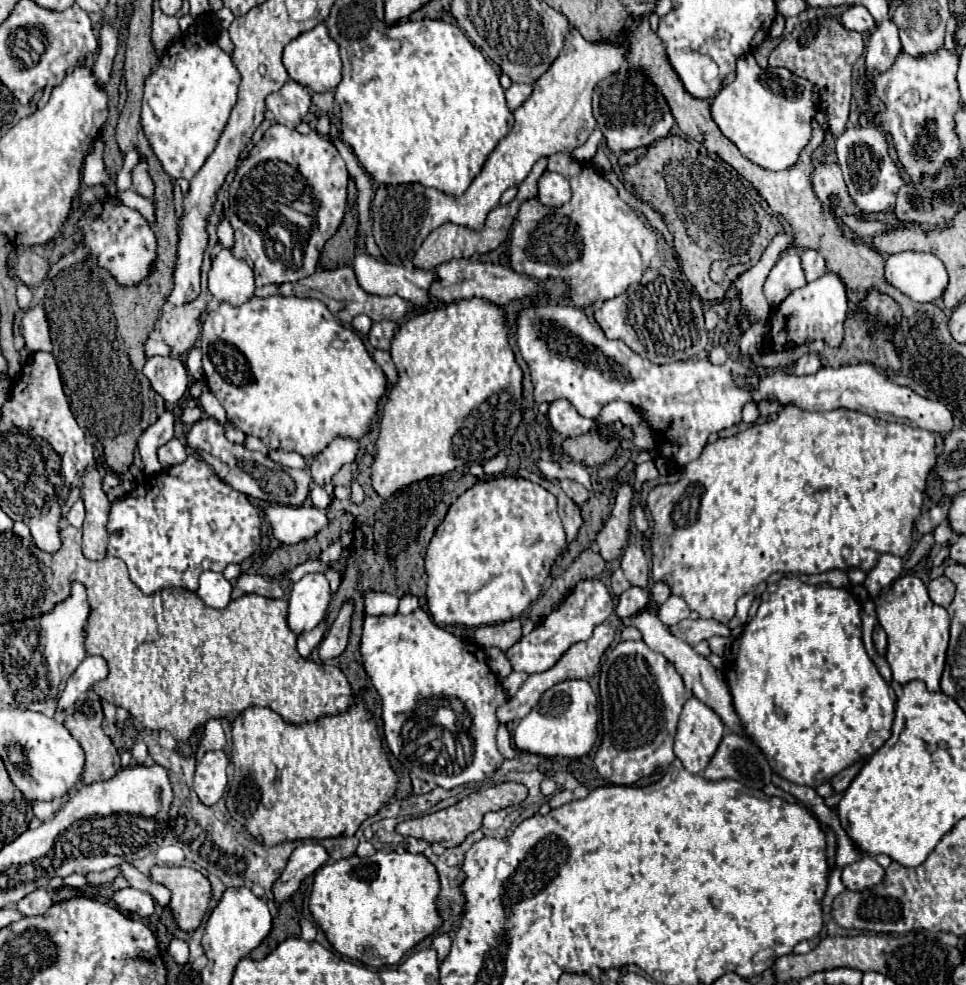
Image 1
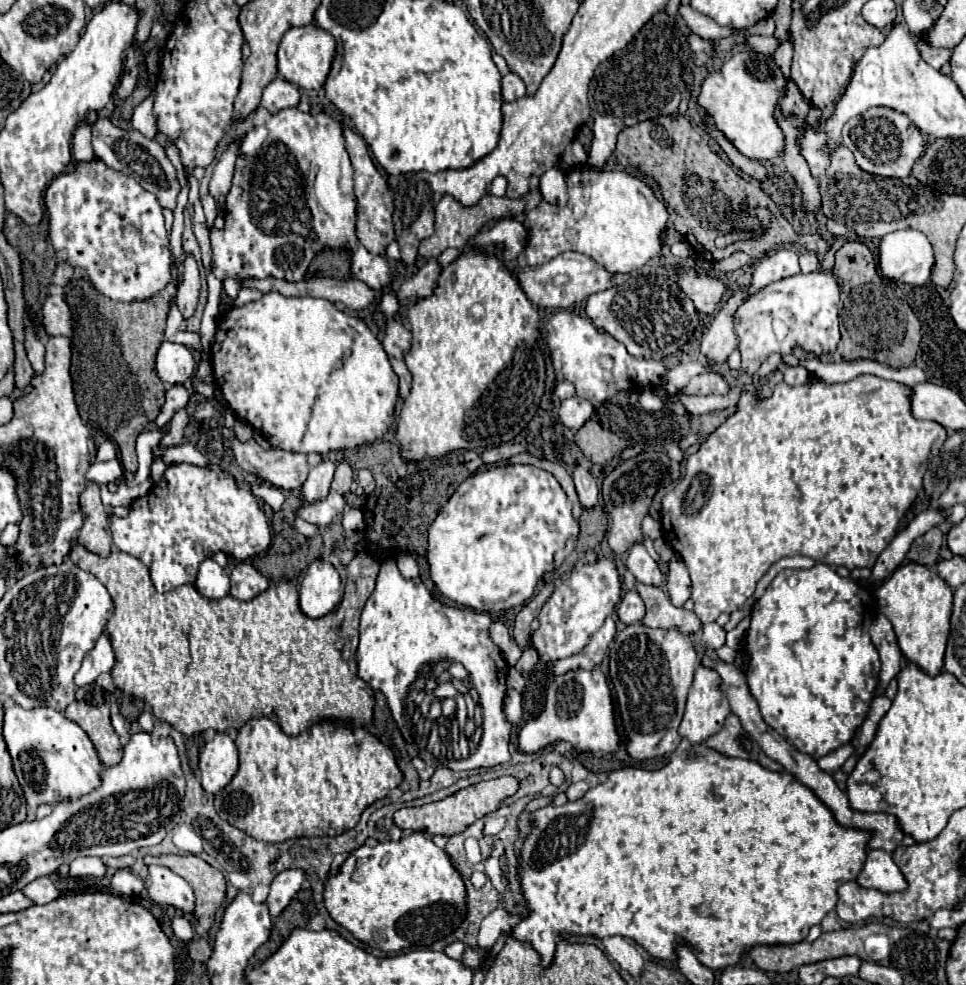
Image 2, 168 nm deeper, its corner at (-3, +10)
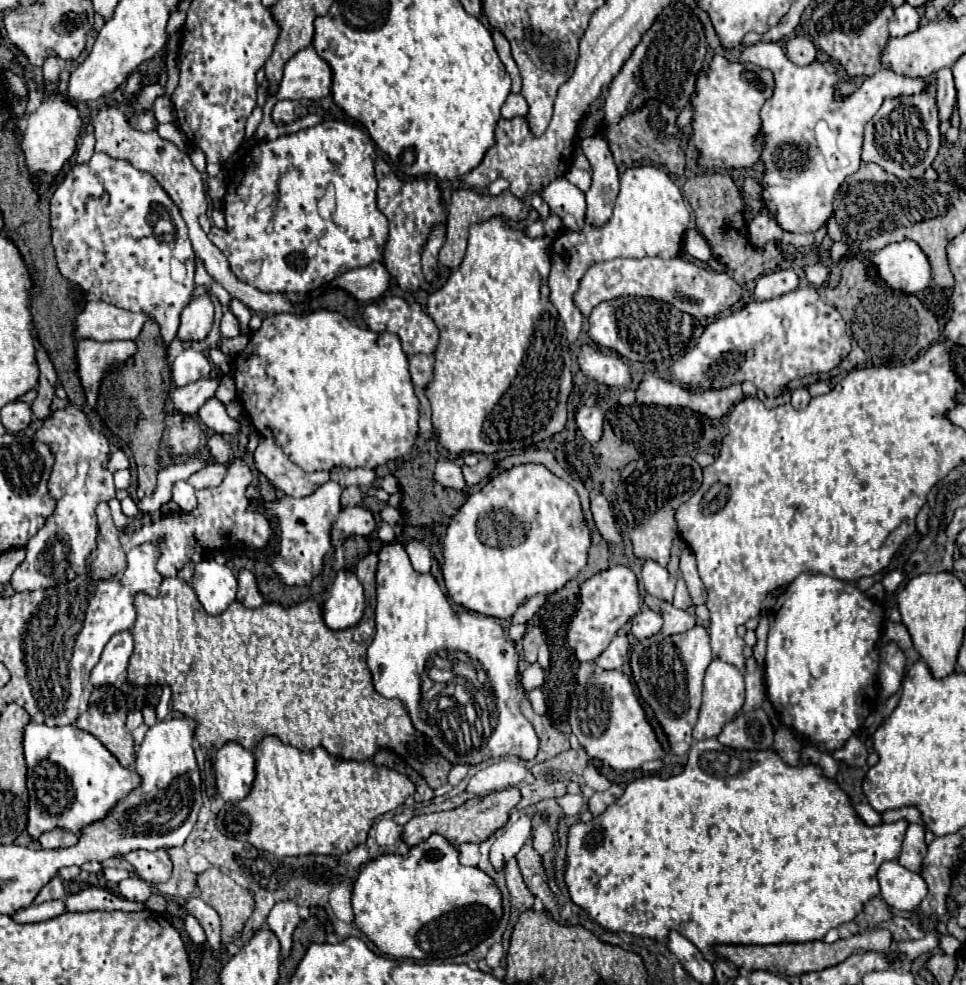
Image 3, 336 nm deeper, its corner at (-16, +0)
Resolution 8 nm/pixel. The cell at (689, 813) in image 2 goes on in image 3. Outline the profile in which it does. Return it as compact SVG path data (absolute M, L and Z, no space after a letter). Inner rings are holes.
M708 738L692 744L690 758L682 774L666 780L658 776L642 776L630 782L624 794L614 804L610 804L604 814L592 818L588 824L578 822L570 828L566 884L574 904L584 908L600 926L608 930L624 930L628 934L652 938L658 942L664 942L670 930L678 930L682 936L692 940L710 962L714 962L716 954L712 944L794 944L822 940L830 928L838 928L840 924L854 920L864 904L880 894L876 872L882 862L896 860L900 856L906 828L906 820L892 824L882 822L876 826L864 824L856 814L850 796L836 784L836 780L826 778L822 768L812 762L788 766L774 748L732 750L722 746L718 738Z

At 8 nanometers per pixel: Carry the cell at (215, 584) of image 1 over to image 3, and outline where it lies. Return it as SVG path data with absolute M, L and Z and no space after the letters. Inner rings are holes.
M216 560L198 562L190 586L196 592L202 608L212 616L222 614L236 600L238 590L232 570L224 564L218 564Z

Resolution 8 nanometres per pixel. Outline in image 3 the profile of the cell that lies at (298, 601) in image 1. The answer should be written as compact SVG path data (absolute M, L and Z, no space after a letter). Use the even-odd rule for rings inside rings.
M338 572L328 600L324 602L324 622L332 630L346 630L362 620L366 608L364 588L354 572Z

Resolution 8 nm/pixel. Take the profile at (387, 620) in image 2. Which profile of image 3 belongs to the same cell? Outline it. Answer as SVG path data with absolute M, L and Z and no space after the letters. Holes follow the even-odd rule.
M386 522L378 528L378 540L382 548L378 550L376 568L376 636L368 648L368 668L372 672L376 692L384 698L402 700L418 732L424 730L424 736L436 734L436 730L442 730L440 724L430 724L428 714L420 706L420 686L426 662L438 652L466 652L482 664L488 675L498 710L498 724L484 745L464 754L462 762L478 764L506 754L532 760L538 752L538 736L518 706L518 652L500 620L470 610L456 612L442 594L434 576L430 572L420 574L412 568L404 544L396 540L392 526Z

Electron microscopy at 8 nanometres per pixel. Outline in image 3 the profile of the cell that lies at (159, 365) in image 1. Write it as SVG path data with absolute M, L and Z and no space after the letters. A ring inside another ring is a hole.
M198 348L182 350L172 362L172 382L176 386L186 386L190 382L210 376L212 368L214 366L210 364L210 360Z

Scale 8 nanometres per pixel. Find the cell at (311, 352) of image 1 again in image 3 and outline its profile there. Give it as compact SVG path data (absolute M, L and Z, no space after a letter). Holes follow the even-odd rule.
M316 310L304 316L296 314L272 314L266 316L262 322L262 328L258 332L250 334L248 346L234 358L234 382L238 390L238 398L242 400L242 406L246 408L248 416L252 418L252 424L262 436L272 436L276 444L284 450L284 454L302 470L306 472L316 472L316 470L332 470L336 466L346 466L346 468L376 468L382 466L390 460L402 458L410 454L416 438L418 438L418 414L420 414L420 402L414 394L414 384L408 372L408 358L402 350L402 342L396 334L392 332L372 332L368 328L360 328L352 322L348 322L342 314L338 312L328 312L328 310Z

